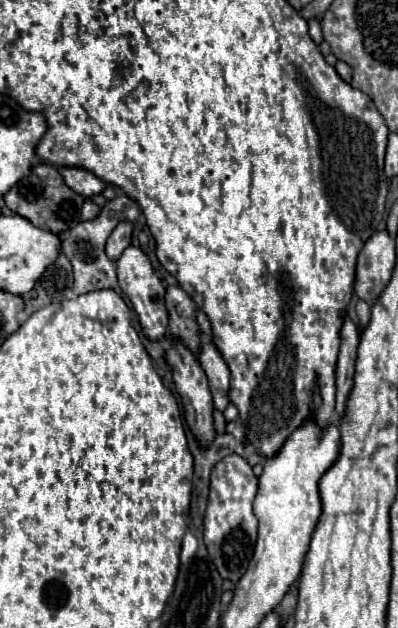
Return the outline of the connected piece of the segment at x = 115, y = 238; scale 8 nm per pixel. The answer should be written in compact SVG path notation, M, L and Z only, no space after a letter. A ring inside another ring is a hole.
M124 220L124 222L120 222L112 230L112 234L110 234L108 242L106 242L106 254L110 254L110 258L116 260L124 252L124 248L130 246L130 242L132 242L132 228L134 228L132 222Z

